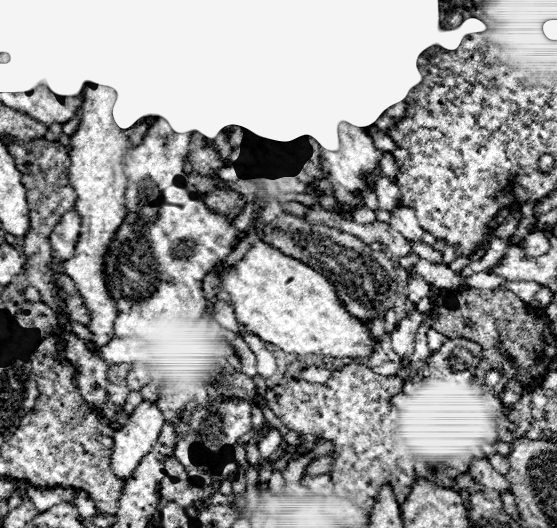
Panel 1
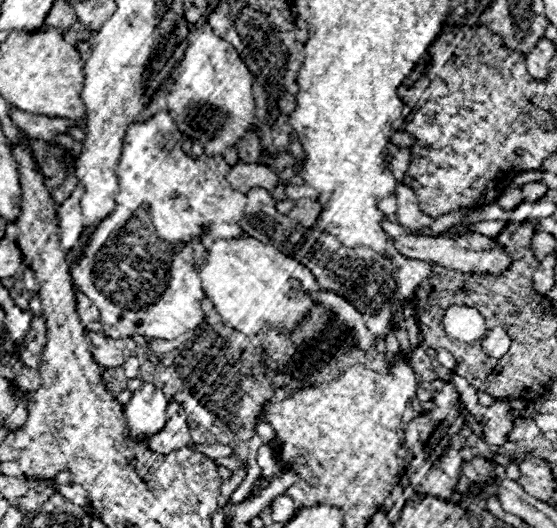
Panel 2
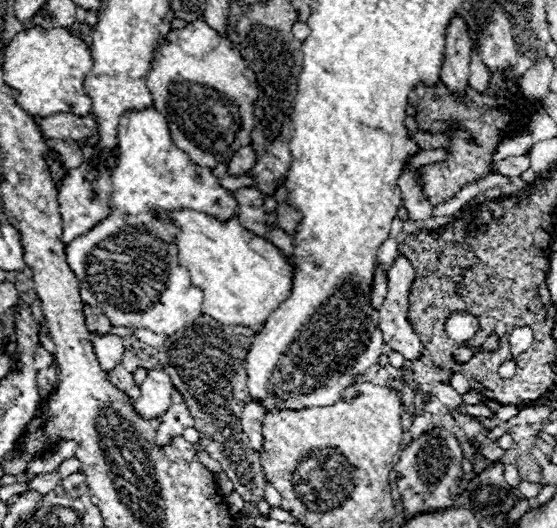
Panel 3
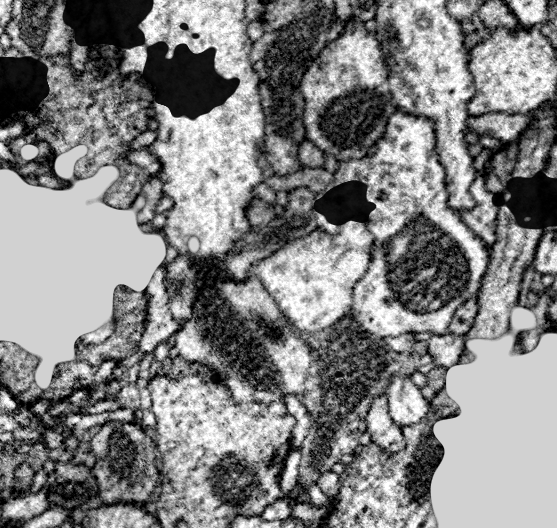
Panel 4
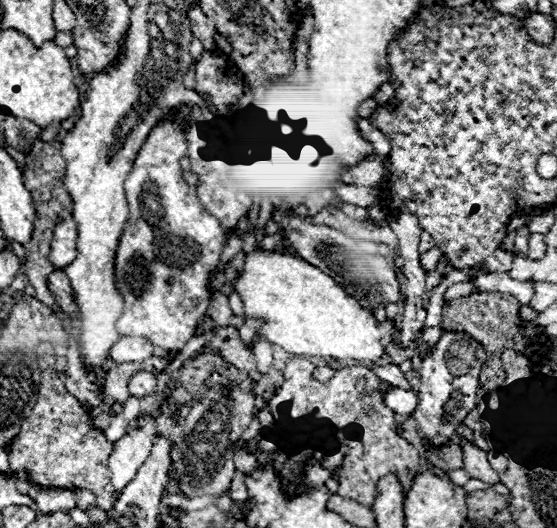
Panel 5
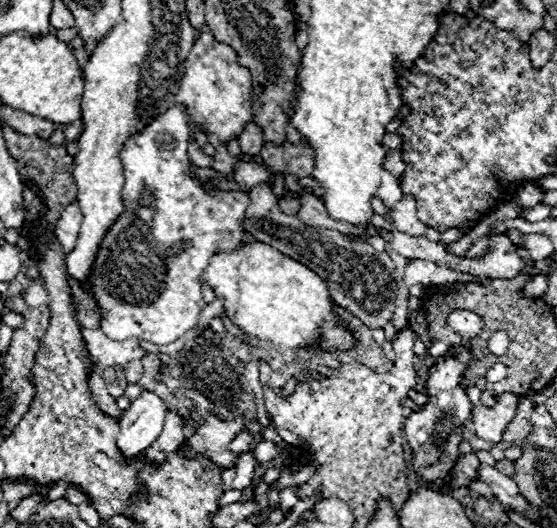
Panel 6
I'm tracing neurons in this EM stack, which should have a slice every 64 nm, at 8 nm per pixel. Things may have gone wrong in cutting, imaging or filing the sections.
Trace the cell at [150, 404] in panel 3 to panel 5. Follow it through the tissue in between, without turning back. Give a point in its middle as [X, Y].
[129, 452]

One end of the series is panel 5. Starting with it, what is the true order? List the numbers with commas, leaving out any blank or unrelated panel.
5, 1, 6, 2, 4, 3

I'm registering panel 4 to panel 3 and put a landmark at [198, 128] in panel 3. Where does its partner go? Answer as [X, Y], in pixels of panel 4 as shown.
[358, 128]

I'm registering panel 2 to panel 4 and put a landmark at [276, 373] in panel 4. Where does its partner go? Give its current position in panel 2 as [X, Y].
[280, 373]

